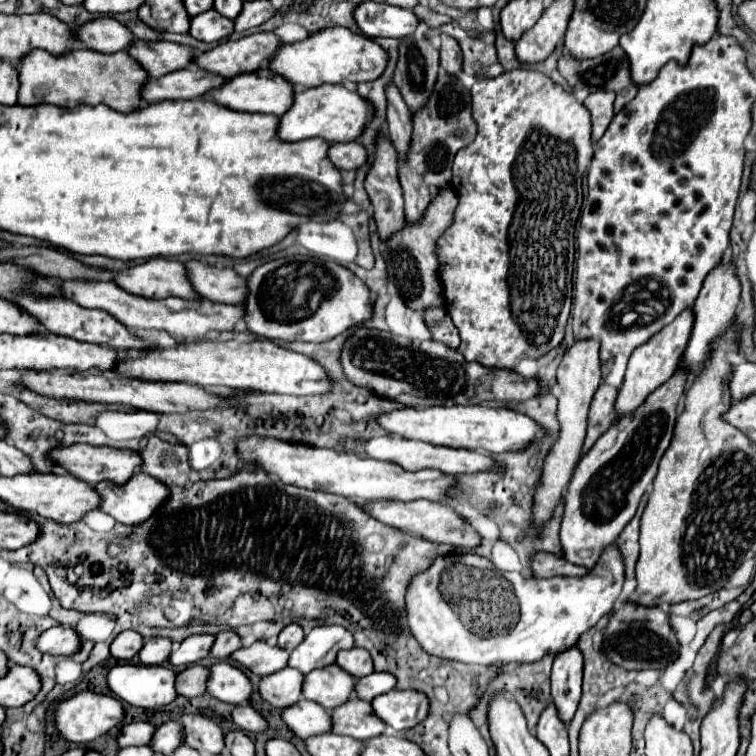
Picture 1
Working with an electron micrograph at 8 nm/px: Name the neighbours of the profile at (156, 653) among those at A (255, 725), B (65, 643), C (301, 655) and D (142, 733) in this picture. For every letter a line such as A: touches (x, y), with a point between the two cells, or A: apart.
A: apart
B: apart
C: apart
D: apart

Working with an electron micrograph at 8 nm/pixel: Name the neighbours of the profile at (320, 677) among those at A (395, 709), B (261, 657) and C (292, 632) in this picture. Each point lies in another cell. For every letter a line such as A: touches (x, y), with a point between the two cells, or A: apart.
A: apart
B: apart
C: apart

